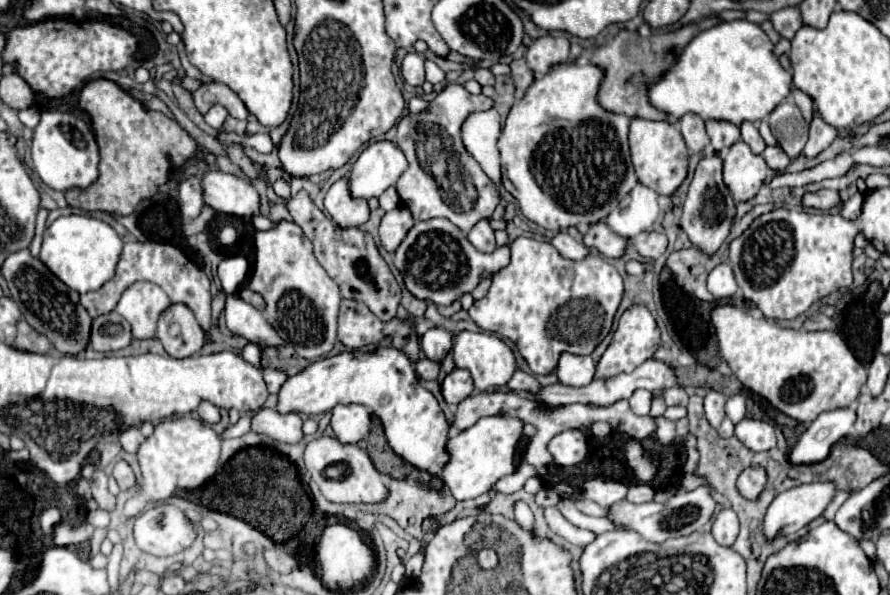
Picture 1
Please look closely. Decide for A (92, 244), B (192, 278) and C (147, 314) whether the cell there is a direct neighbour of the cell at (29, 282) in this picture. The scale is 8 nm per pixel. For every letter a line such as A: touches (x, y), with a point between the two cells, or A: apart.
A: touches (57, 277)
B: touches (84, 307)
C: apart

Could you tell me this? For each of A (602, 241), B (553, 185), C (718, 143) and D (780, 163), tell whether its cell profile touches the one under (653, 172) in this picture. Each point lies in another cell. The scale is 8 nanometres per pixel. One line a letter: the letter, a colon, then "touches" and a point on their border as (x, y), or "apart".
A: apart
B: touches (629, 152)
C: apart
D: apart

